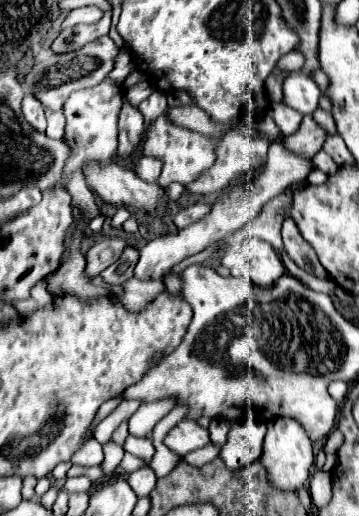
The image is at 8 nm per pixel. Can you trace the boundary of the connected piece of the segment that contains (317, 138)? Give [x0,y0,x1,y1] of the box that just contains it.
[288,114,328,156]

